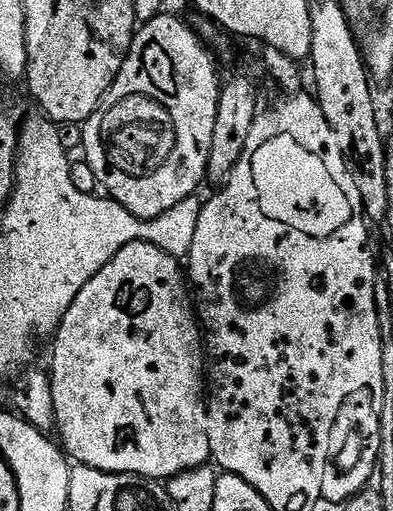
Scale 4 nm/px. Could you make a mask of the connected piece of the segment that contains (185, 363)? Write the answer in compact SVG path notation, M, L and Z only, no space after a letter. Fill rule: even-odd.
M129 243L123 249L119 249L119 253L115 253L115 257L107 265L103 265L103 269L99 269L99 273L95 273L95 277L91 277L91 281L87 281L87 285L83 285L83 289L79 293L79 297L75 297L75 301L71 305L71 309L67 309L67 313L61 319L61 325L57 329L53 343L53 371L51 370L51 397L53 398L53 408L55 409L55 424L56 434L61 434L59 438L60 446L63 448L66 456L70 460L76 461L83 467L94 467L100 471L106 471L112 475L140 475L141 478L150 481L168 481L174 475L181 475L185 471L193 471L196 467L206 466L210 462L211 456L209 453L209 434L207 433L207 421L209 420L209 412L207 410L207 355L203 350L203 331L199 326L199 320L195 314L194 304L191 302L191 291L187 286L186 276L183 274L181 267L174 256L168 255L162 247L156 247L154 243Z

